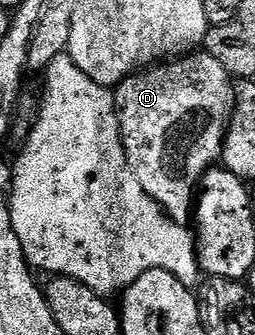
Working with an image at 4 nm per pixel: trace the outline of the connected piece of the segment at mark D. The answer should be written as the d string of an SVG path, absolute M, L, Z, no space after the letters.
M205 50L131 72L113 89L114 105L122 131L122 145L131 174L162 207L163 212L183 226L189 225L189 220L191 223L195 215L196 197L203 176L221 161L226 127L234 112L234 90L230 72L224 70L224 66L220 66L220 62L216 62L216 58L212 58Z

